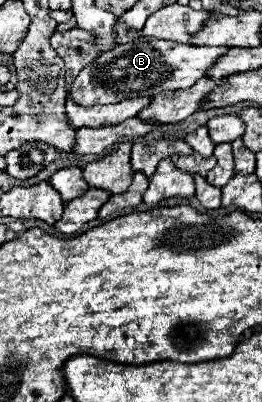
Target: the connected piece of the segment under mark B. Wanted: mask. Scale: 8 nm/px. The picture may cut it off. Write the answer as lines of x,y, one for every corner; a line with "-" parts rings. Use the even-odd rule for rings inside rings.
138,37
136,41
116,45
112,51
106,51
104,55
96,57
90,65
86,65
84,71
80,71
80,75
72,83
70,95
82,107
90,107
98,103
118,103
130,97
154,97
168,89
188,89
200,77
204,77
206,71
224,53
228,53
228,47
198,47

